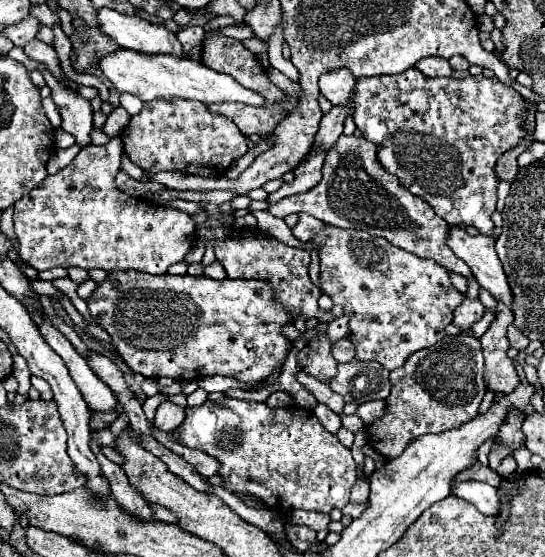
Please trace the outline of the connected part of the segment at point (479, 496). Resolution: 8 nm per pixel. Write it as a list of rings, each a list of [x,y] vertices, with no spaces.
[[[480,481],[456,483],[454,495],[466,499],[468,503],[472,503],[478,511],[482,511],[486,515],[498,513],[498,491],[496,491],[496,487],[492,487],[488,483],[480,483]]]

